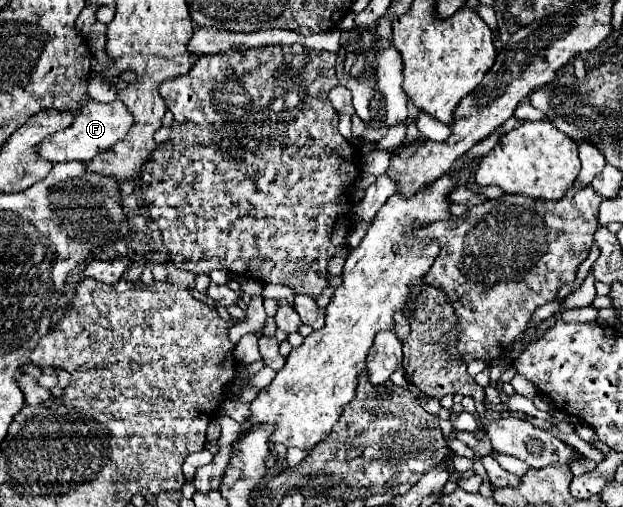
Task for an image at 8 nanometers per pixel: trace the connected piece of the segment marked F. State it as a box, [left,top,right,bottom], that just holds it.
[38,100,132,162]

